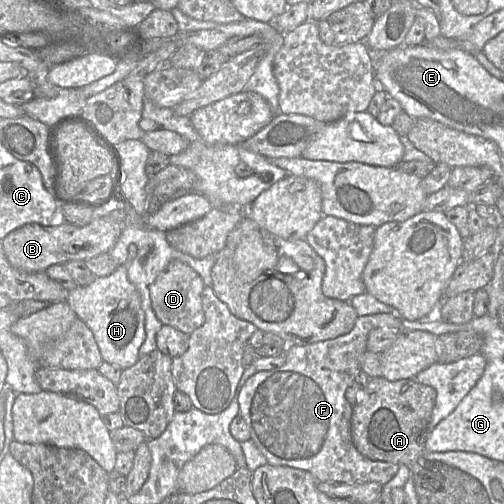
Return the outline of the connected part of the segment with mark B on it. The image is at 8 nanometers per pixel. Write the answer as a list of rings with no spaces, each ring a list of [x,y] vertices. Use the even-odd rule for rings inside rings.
[[[123,201],[109,208],[93,209],[93,220],[82,227],[68,222],[44,226],[38,223],[23,225],[10,232],[2,240],[9,262],[17,269],[27,272],[43,272],[56,263],[83,260],[102,253],[109,253],[124,229],[126,212]]]

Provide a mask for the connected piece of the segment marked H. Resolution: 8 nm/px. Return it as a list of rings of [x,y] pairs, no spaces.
[[[131,244],[124,265],[118,265],[109,276],[97,277],[87,286],[77,286],[70,290],[66,300],[77,317],[92,331],[103,361],[122,370],[133,366],[138,361],[140,358],[138,351],[145,340],[145,315],[140,295],[127,276],[127,269],[136,253],[136,245]]]

